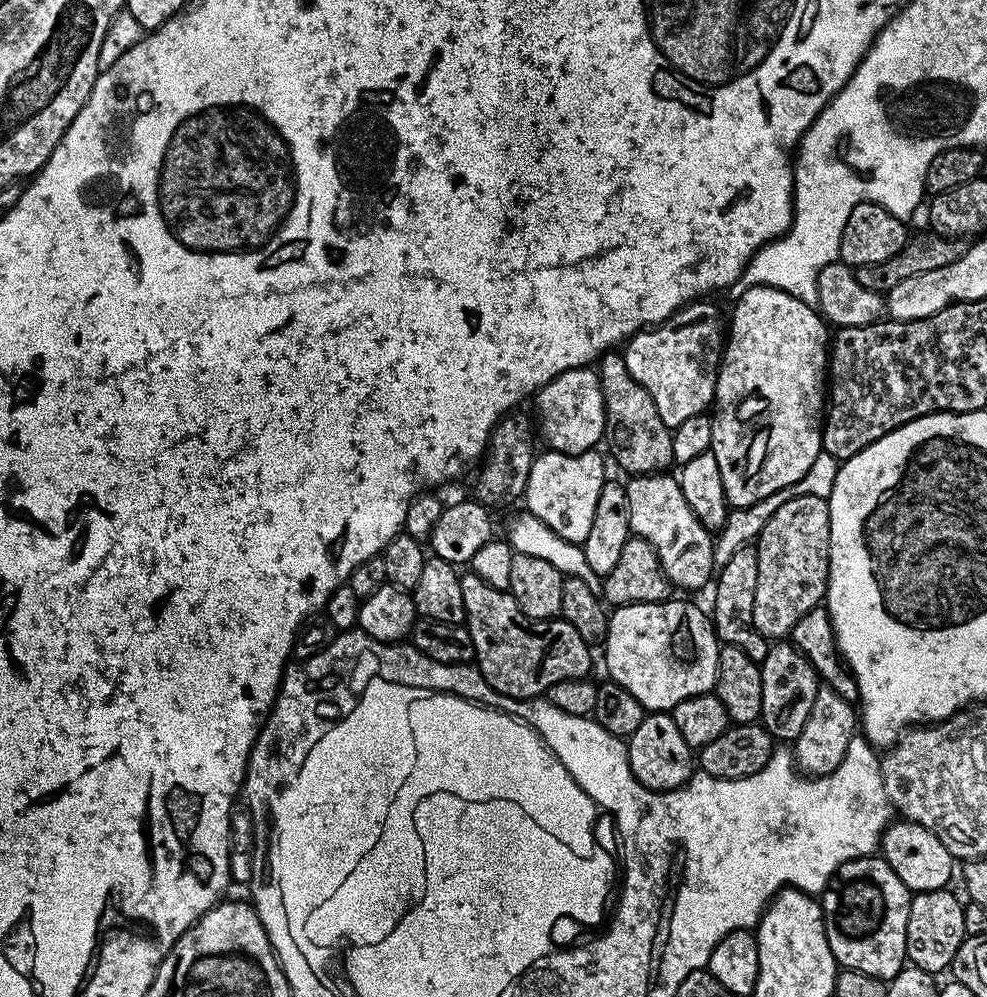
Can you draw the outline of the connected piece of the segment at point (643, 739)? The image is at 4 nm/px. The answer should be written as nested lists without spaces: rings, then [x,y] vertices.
[[[648,712],[642,726],[627,737],[626,751],[630,758],[632,776],[638,778],[649,792],[669,792],[683,788],[694,775],[694,749],[682,738],[674,718],[668,712]]]

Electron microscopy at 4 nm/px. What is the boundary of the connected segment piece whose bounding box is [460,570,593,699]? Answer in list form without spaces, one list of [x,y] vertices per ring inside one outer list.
[[[468,570],[461,575],[462,602],[466,602],[464,624],[474,638],[475,667],[494,689],[515,696],[543,696],[563,680],[583,680],[592,668],[593,649],[563,618],[531,620],[518,610],[512,593],[490,586]]]

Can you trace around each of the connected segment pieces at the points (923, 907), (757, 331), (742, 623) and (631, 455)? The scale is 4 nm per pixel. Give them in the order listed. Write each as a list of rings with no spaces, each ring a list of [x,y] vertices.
[[[939,888],[929,892],[917,892],[909,899],[908,917],[906,918],[906,960],[913,968],[933,974],[951,969],[954,962],[954,954],[958,954],[958,946],[964,941],[964,904],[962,900],[948,888]]]
[[[761,284],[744,288],[741,293],[732,316],[730,312],[720,372],[716,376],[710,449],[718,462],[722,486],[732,508],[745,508],[798,482],[814,466],[814,458],[822,451],[822,424],[812,416],[819,412],[821,415],[826,400],[830,359],[830,328],[813,305]]]
[[[749,546],[736,551],[730,562],[719,565],[714,576],[716,597],[710,607],[712,627],[716,629],[716,639],[721,645],[733,644],[741,648],[757,662],[768,656],[770,641],[754,626],[754,590],[758,590],[758,554],[755,547]]]
[[[619,351],[605,352],[598,361],[602,398],[605,400],[606,445],[620,468],[632,476],[650,476],[673,467],[673,429],[662,422],[654,398],[626,370],[626,362]]]

